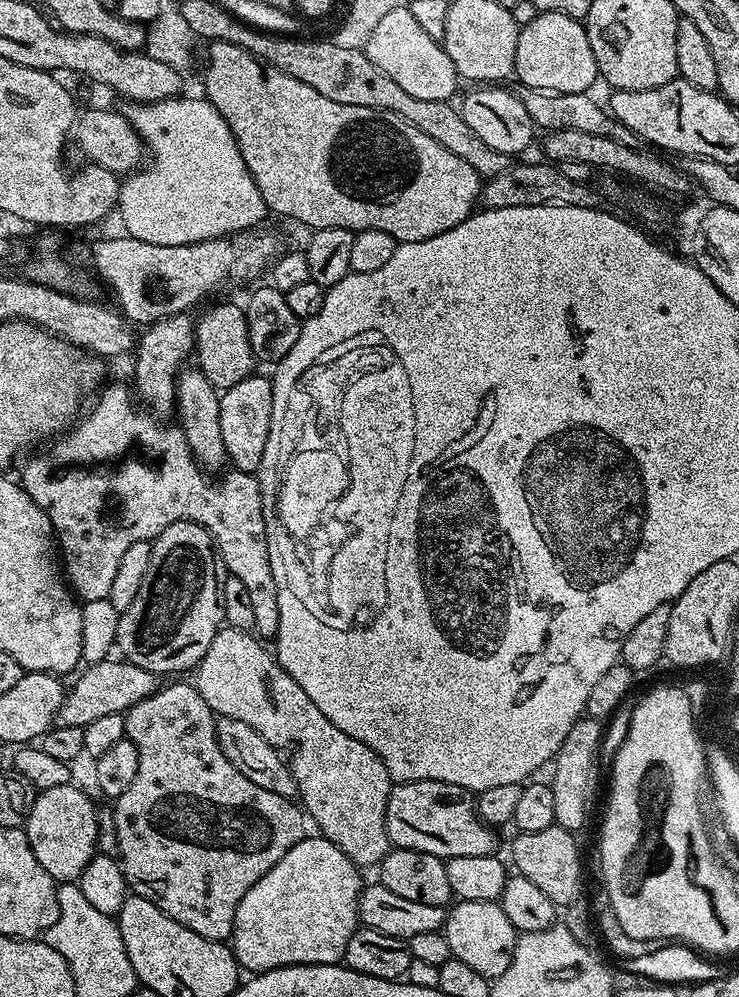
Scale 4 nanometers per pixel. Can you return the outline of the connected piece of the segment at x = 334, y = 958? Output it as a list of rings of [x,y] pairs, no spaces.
[[[319,834],[299,840],[238,902],[230,947],[236,962],[245,973],[269,972],[295,964],[338,964],[343,961],[346,946],[356,933],[360,915],[361,869],[334,842]]]

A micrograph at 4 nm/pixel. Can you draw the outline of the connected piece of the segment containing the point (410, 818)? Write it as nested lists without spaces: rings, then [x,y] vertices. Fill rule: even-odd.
[[[409,780],[392,785],[386,806],[386,826],[389,841],[395,847],[422,850],[444,860],[450,858],[475,858],[476,855],[493,855],[496,836],[493,825],[485,822],[476,801],[462,786],[433,780]]]

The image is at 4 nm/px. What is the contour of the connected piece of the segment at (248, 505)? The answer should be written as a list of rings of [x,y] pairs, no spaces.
[[[110,384],[95,397],[96,405],[89,416],[81,415],[71,430],[44,446],[49,448],[41,447],[32,454],[37,456],[29,455],[23,461],[24,469],[18,475],[18,483],[52,523],[62,572],[69,589],[81,601],[108,599],[118,562],[122,562],[122,554],[126,554],[131,544],[143,540],[153,541],[162,534],[162,530],[166,530],[166,526],[179,520],[189,520],[211,534],[212,543],[216,546],[227,575],[242,581],[242,587],[250,598],[250,606],[254,609],[255,631],[261,637],[275,637],[280,588],[274,582],[274,561],[272,550],[266,542],[266,518],[262,518],[260,483],[255,475],[228,470],[221,480],[211,480],[213,477],[192,456],[181,427],[175,423],[155,424],[151,415],[139,416],[131,408],[134,396],[129,385]]]

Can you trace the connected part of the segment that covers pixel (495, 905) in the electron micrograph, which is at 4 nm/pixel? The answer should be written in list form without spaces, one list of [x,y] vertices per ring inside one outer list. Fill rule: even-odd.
[[[456,900],[447,909],[442,931],[446,942],[450,942],[450,950],[455,959],[466,962],[466,966],[471,966],[473,970],[478,970],[478,974],[489,978],[506,974],[514,958],[518,933],[510,918],[506,918],[500,903],[495,900]]]

